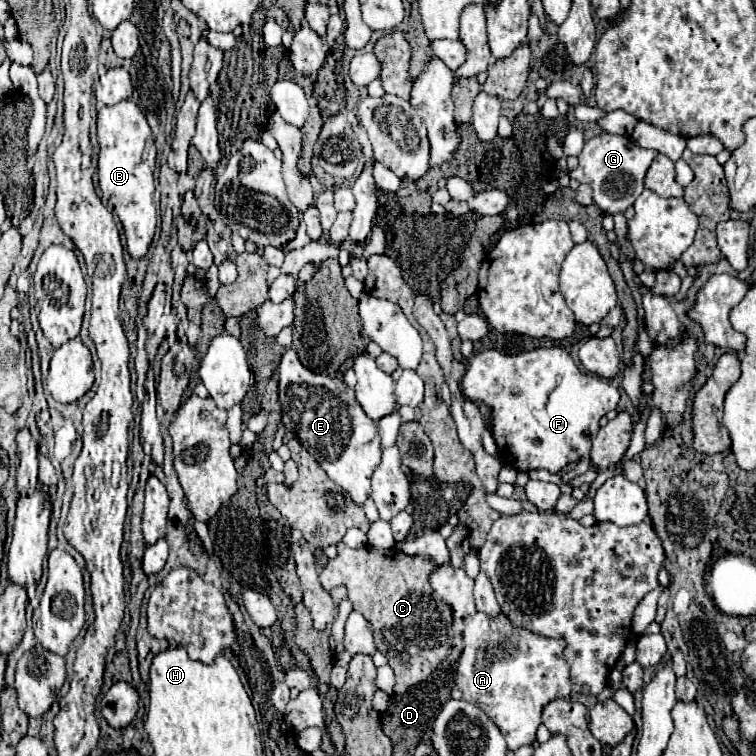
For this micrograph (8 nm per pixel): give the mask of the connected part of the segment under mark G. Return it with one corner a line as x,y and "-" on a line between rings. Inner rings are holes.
609,132
597,134
585,142
583,152
579,154
579,166
575,169
556,169
555,178
568,174
572,179
585,182
593,188
595,204
607,214
623,214
643,190
643,178
649,164
657,156
655,150
641,148
625,136
615,136

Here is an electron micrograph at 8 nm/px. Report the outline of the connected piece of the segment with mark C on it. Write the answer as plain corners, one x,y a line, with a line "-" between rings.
339,542
337,550
339,554
329,560
319,576
321,584
325,590
331,590
333,586
347,588
353,610
369,618
377,650
387,656
389,666
395,670
395,694
405,694
411,686
427,680
451,652
451,610
437,594
433,594
433,590
429,590
429,570
433,570
435,564
393,548
377,550
361,546
353,550
345,542

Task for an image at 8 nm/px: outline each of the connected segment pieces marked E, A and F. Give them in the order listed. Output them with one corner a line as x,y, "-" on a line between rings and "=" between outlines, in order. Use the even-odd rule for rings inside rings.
287,348
279,364
279,404
283,408
285,428
291,434
295,434
295,438
309,450
309,454
317,460
317,464
325,470
325,474
337,486
341,486
357,506
363,506
371,494
371,476
381,462
381,444
379,444
377,424
363,412
359,402
355,400
353,390
347,388
345,382
339,378
329,378
329,376
313,374
311,370
305,370
295,350
=
485,614
465,618
463,640
465,648
455,680
457,688
463,692
463,700
481,706
481,710
493,718
505,736
509,750
533,744
535,732
541,726
541,710
545,702
571,694
569,666
565,666
565,660
559,658
565,642
537,638
537,634
513,628
509,626
509,618
503,614
495,620
485,618
=
559,346
535,348
517,356
483,350
473,356
463,378
463,394
469,400
481,400
491,406
491,432
503,462
521,472
543,468
551,474
559,474
563,482
571,482
589,470
591,442
597,436
599,420
609,410
615,410
619,402
619,392
609,380
583,374
573,358
-
573,460
579,460
577,468
563,474
561,468

